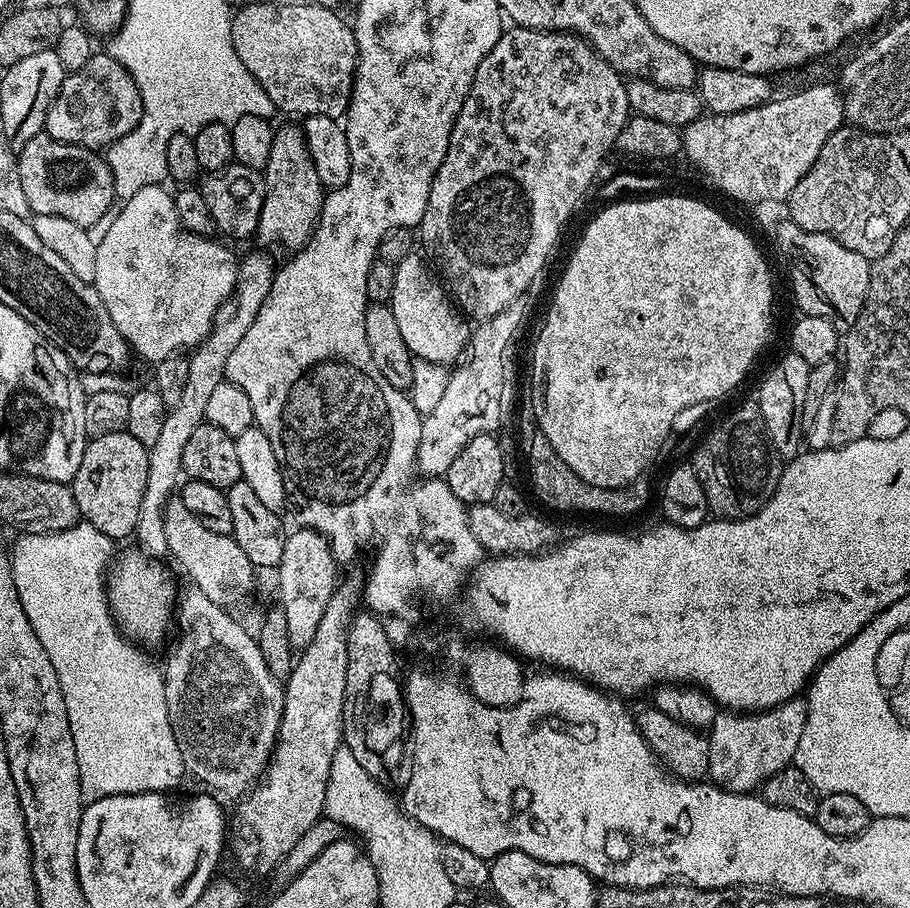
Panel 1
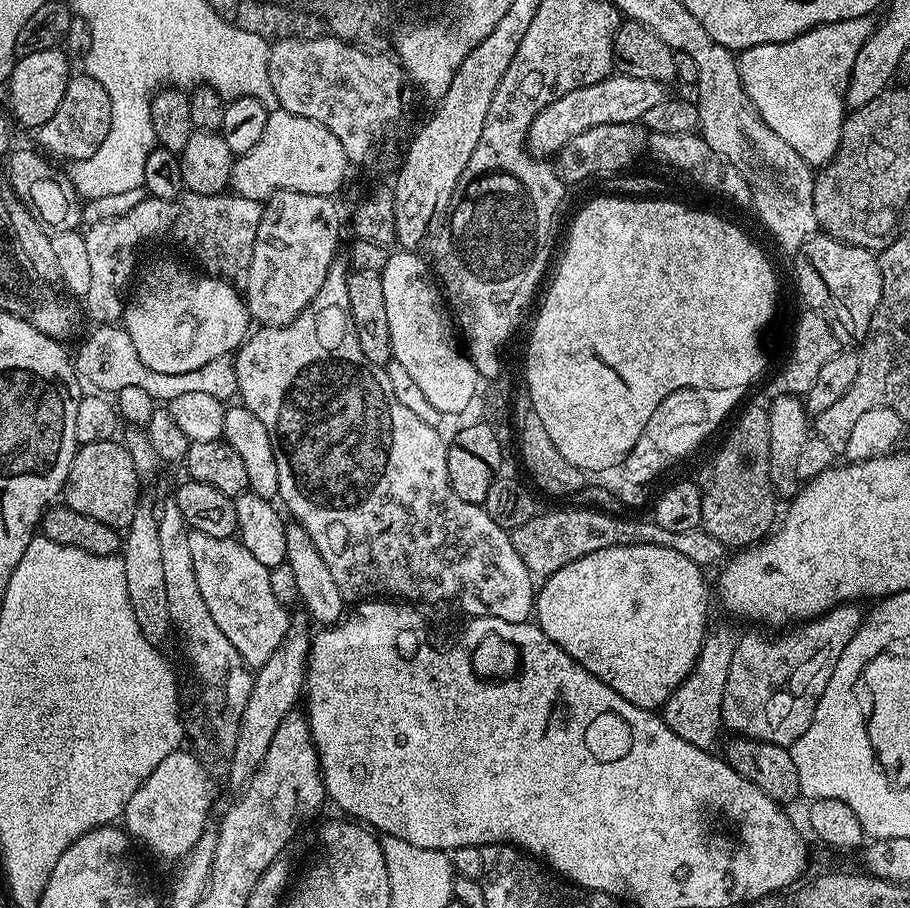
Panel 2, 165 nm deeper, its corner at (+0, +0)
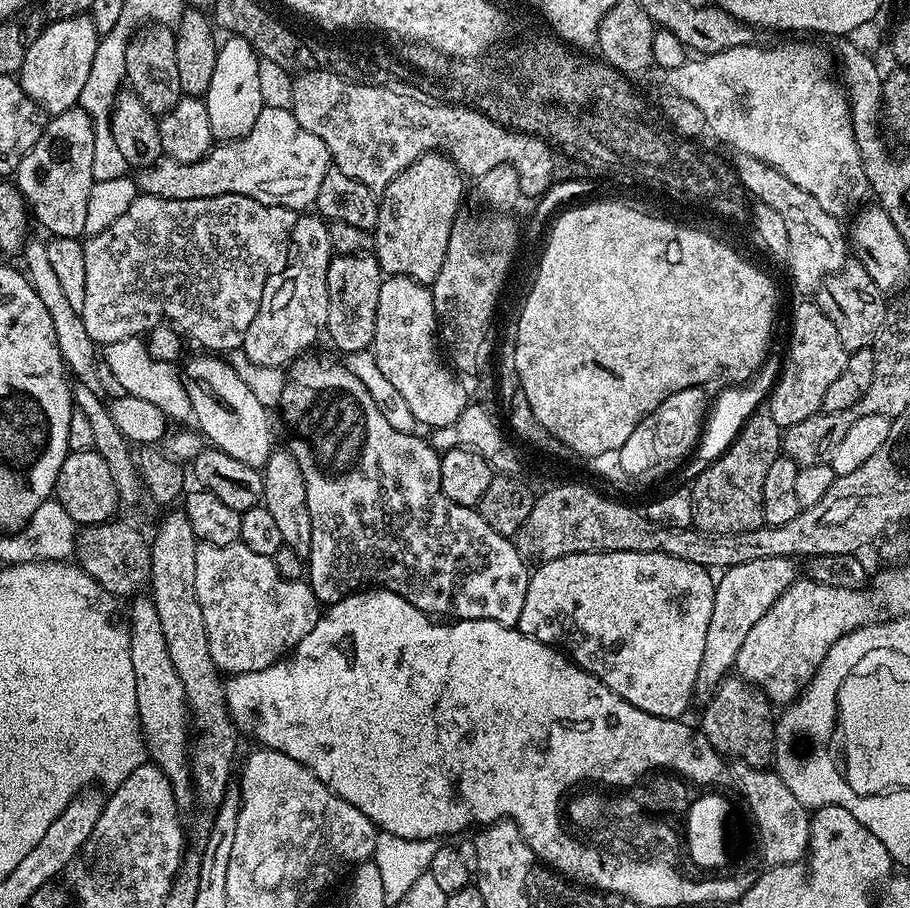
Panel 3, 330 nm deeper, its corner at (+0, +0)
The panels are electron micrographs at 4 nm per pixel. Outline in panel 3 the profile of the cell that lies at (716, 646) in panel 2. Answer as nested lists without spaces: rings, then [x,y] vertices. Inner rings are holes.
[[[787,556],[774,558],[754,558],[754,562],[741,562],[739,566],[730,566],[719,573],[716,580],[716,593],[714,594],[714,610],[710,610],[710,627],[706,630],[706,646],[702,649],[702,663],[698,665],[698,678],[696,679],[697,697],[711,696],[716,686],[735,669],[736,655],[742,650],[742,642],[746,642],[746,634],[750,634],[750,626],[778,602],[778,598],[798,578],[798,564],[795,559]]]

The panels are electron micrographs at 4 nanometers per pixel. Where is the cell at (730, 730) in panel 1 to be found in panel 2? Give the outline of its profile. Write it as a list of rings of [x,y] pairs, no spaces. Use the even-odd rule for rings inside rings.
[[[855,603],[839,604],[829,612],[823,612],[814,620],[797,623],[789,627],[781,636],[767,636],[764,632],[748,632],[736,641],[734,658],[730,662],[730,674],[726,674],[726,694],[722,694],[723,727],[736,736],[745,736],[751,740],[774,742],[778,746],[788,748],[796,740],[810,730],[810,722],[816,716],[816,707],[820,701],[822,690],[826,690],[826,682],[830,682],[830,674],[834,674],[834,666],[838,666],[838,658],[842,658],[842,650],[850,646],[850,638],[862,623],[862,612]]]

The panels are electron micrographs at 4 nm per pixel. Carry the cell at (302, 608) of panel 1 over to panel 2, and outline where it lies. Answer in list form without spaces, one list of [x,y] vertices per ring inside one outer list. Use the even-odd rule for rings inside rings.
[[[289,630],[282,638],[278,650],[274,650],[274,654],[270,654],[267,662],[255,669],[250,698],[242,714],[238,738],[236,744],[230,749],[232,761],[228,764],[228,780],[236,790],[243,789],[251,780],[262,758],[266,758],[266,750],[270,750],[274,730],[278,730],[278,726],[282,726],[282,718],[286,718],[297,707],[296,699],[299,696],[301,699],[306,688],[308,652],[311,648],[312,636],[309,633]]]

